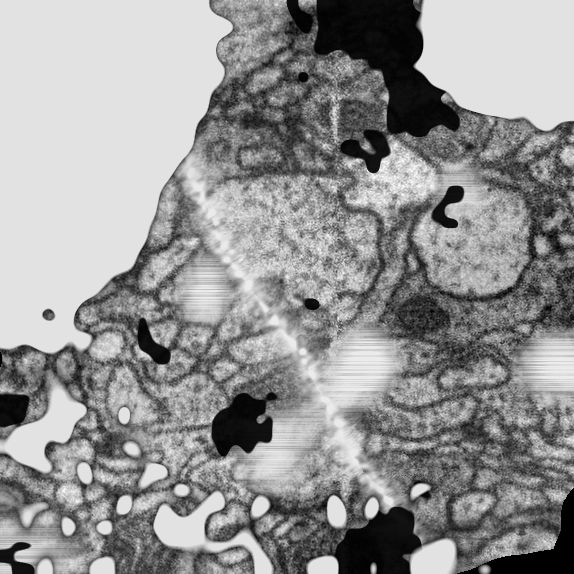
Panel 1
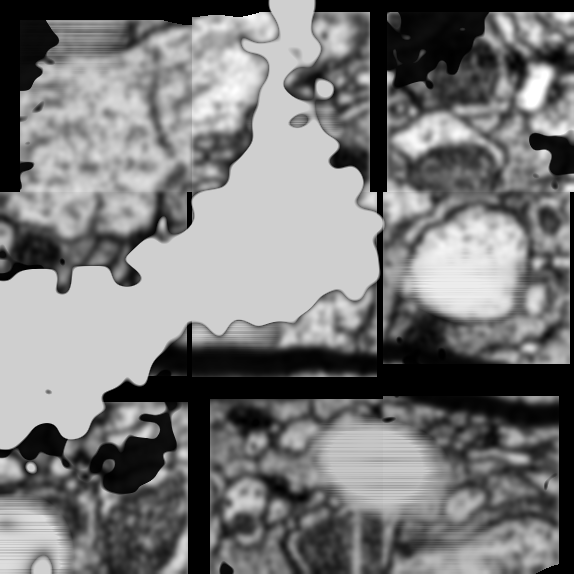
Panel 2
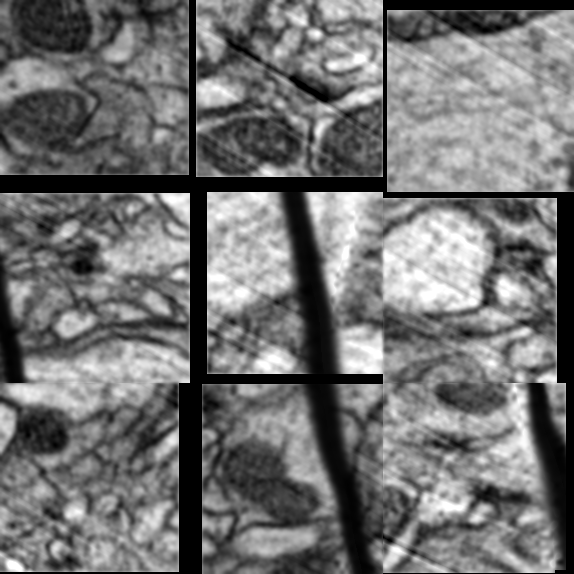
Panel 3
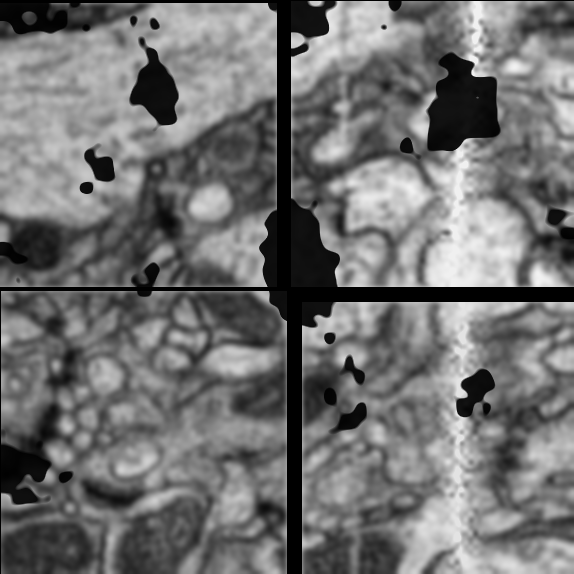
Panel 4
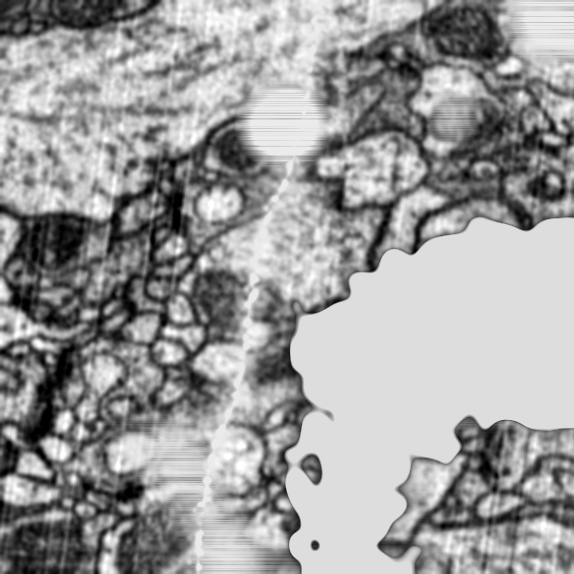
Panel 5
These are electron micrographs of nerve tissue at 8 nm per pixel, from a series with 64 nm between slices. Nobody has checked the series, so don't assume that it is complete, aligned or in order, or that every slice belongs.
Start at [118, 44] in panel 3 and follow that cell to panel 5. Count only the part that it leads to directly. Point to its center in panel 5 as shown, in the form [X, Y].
[511, 66]

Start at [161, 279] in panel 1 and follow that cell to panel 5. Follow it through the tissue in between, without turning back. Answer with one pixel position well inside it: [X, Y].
[172, 248]

